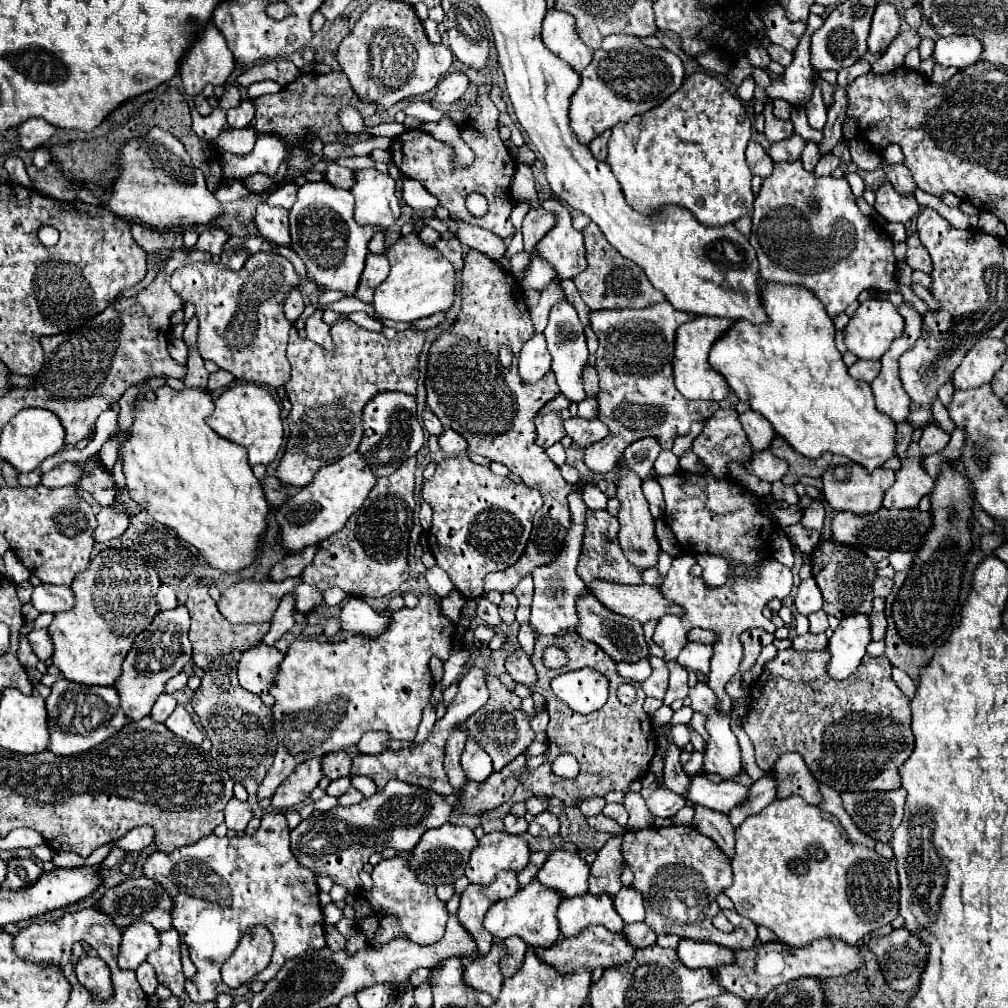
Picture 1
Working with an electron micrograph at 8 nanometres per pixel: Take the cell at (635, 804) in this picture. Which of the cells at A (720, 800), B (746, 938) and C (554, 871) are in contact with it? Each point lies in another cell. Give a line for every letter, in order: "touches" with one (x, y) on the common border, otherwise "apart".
A: apart
B: touches (640, 829)
C: apart

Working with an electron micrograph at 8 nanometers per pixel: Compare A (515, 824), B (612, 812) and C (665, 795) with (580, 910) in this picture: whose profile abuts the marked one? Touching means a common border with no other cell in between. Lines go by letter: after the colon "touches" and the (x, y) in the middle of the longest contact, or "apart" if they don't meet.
A: apart
B: apart
C: apart

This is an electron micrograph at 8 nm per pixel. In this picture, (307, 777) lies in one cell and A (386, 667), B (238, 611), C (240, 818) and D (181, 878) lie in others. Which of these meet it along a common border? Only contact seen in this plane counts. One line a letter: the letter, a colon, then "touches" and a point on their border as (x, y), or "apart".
A: touches (292, 771)
B: apart
C: apart
D: touches (276, 810)

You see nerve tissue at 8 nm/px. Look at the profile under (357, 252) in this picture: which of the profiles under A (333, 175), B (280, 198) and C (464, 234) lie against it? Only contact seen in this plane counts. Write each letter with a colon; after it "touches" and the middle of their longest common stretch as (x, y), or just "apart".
A: touches (336, 185)
B: touches (296, 198)
C: apart

